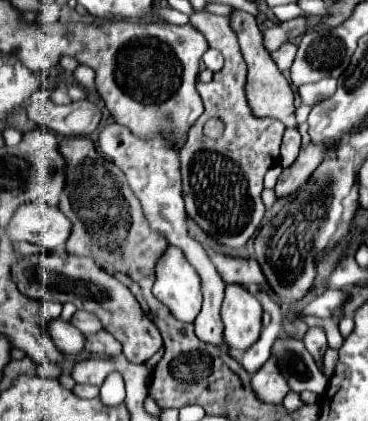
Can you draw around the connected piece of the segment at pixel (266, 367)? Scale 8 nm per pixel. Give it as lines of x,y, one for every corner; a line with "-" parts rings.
268,359
254,375
252,375
252,389
256,397
264,403
282,405
282,399
286,397
288,383
284,377
280,377
280,371
276,367
276,359

